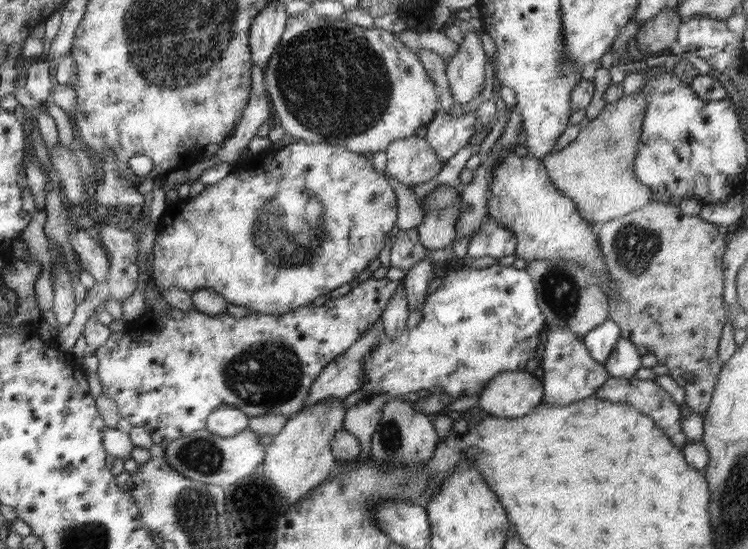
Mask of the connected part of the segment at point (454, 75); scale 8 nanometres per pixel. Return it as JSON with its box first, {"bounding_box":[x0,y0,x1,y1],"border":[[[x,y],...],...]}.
{"bounding_box":[445,28,486,104],"border":[[[481,28],[466,34],[457,55],[445,62],[445,74],[456,104],[466,104],[477,98],[486,82],[486,56],[481,43]]]}

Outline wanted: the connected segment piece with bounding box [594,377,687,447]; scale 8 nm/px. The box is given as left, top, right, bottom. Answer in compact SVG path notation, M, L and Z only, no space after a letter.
M609 377L599 390L596 390L594 397L599 399L608 399L610 402L628 403L630 406L636 407L636 410L643 411L644 414L650 415L654 421L663 428L667 433L668 438L676 446L683 447L687 444L687 438L680 424L680 406L670 398L670 394L660 388L654 379L640 379L636 378L614 378Z

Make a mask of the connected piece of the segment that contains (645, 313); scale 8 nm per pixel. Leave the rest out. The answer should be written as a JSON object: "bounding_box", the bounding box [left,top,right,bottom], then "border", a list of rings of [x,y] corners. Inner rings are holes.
{"bounding_box":[595,201,726,414],"border":[[[652,201],[595,230],[614,287],[614,294],[608,298],[609,319],[619,323],[624,338],[631,339],[636,346],[646,346],[648,353],[655,354],[658,364],[667,366],[668,375],[685,390],[683,404],[704,414],[710,408],[714,386],[723,367],[718,356],[718,338],[726,322],[726,312],[722,308],[722,256],[726,242],[722,234],[716,230],[715,224],[699,215],[688,216],[679,206],[660,201]],[[686,374],[694,376],[690,384],[682,382],[686,380]]]}

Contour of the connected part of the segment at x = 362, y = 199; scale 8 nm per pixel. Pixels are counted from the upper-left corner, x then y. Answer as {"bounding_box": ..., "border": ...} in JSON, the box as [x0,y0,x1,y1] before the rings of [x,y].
{"bounding_box":[150,141,398,315],"border":[[[297,141],[294,144],[285,145],[282,149],[269,149],[261,153],[253,154],[244,163],[234,165],[232,172],[216,184],[205,185],[204,190],[198,196],[177,199],[175,202],[167,203],[156,226],[156,235],[151,259],[150,277],[154,281],[154,287],[162,292],[170,287],[176,286],[188,291],[190,296],[198,289],[212,289],[222,295],[227,302],[236,306],[244,306],[252,313],[281,315],[292,309],[306,306],[328,292],[340,288],[342,284],[349,284],[354,280],[368,264],[380,254],[384,248],[386,234],[396,226],[398,218],[396,210],[396,196],[392,192],[392,186],[388,184],[388,178],[374,170],[372,162],[364,155],[356,151],[348,150],[345,146],[330,145],[327,143],[308,144]]]}

